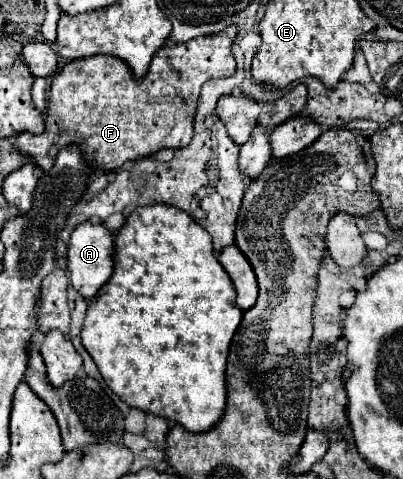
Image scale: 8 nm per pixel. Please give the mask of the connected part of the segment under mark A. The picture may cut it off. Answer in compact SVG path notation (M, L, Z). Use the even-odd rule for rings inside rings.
M82 222L76 226L76 230L70 236L68 242L68 256L66 256L66 268L70 272L70 282L72 288L82 294L86 300L90 300L102 284L108 282L112 276L112 232L108 232L102 224L92 224L92 222Z

